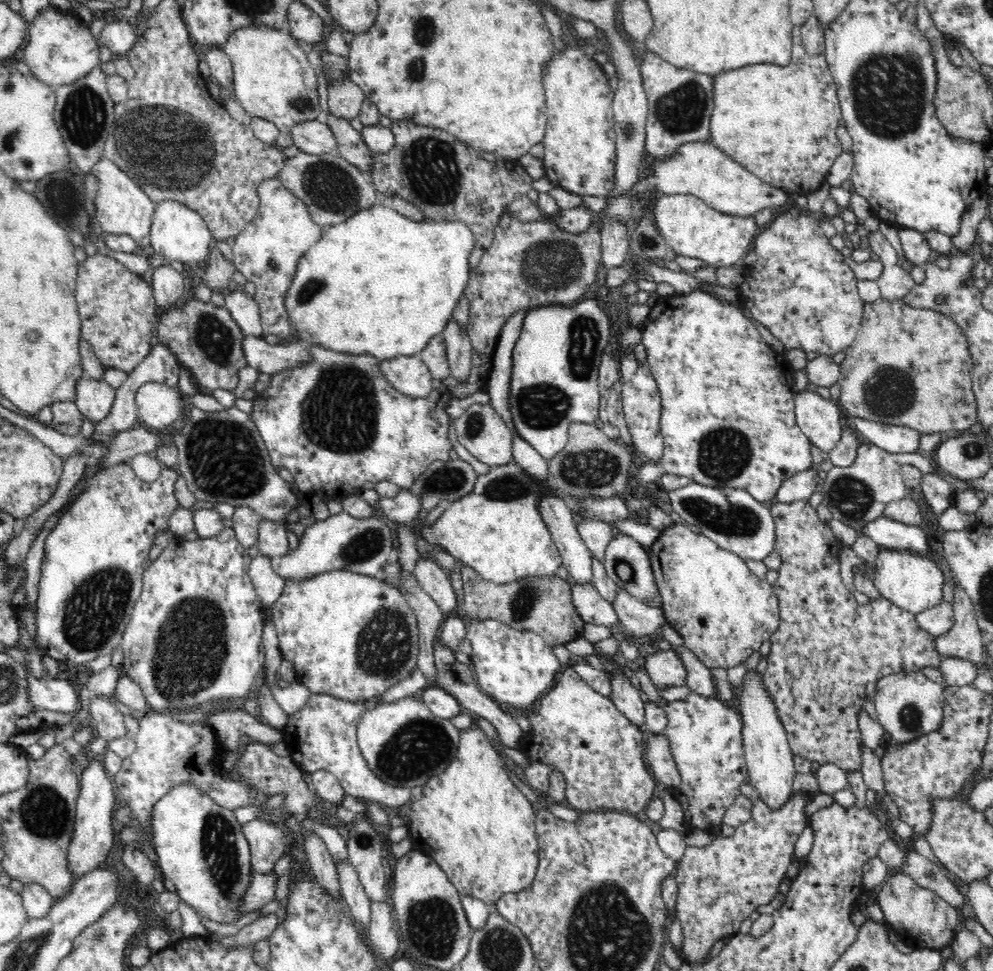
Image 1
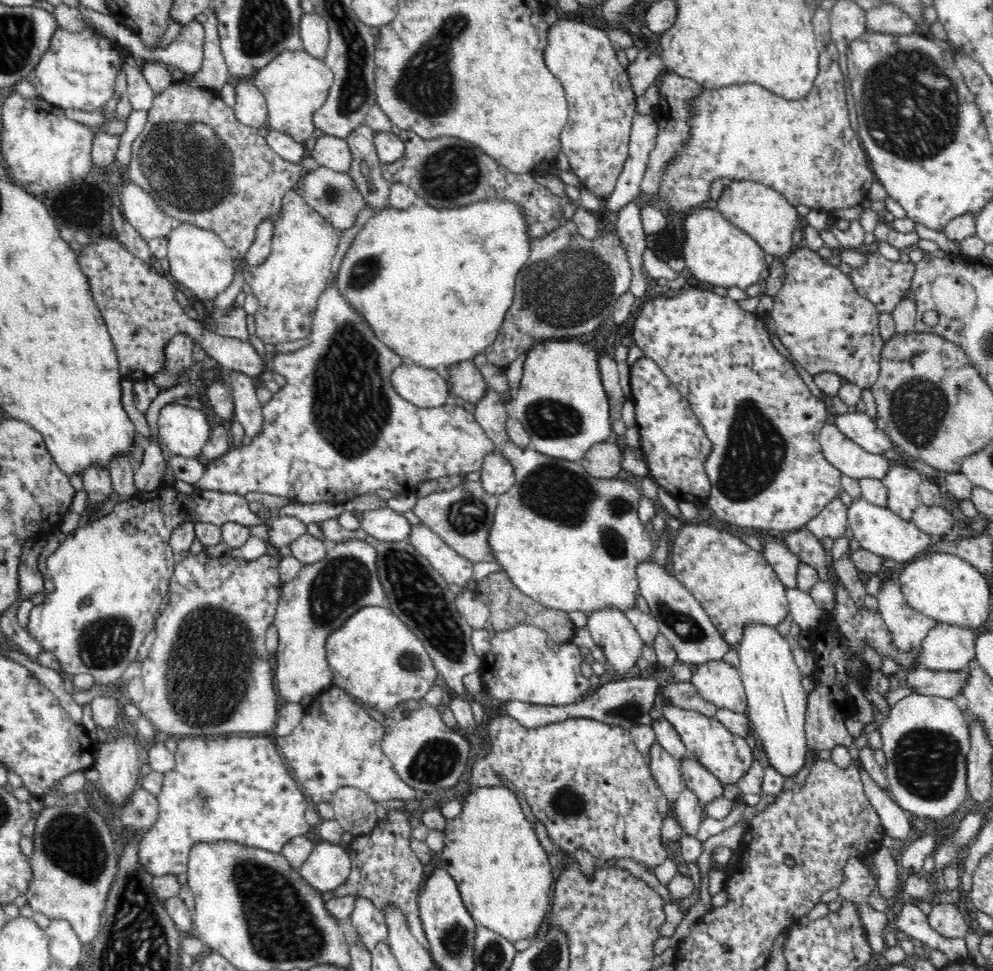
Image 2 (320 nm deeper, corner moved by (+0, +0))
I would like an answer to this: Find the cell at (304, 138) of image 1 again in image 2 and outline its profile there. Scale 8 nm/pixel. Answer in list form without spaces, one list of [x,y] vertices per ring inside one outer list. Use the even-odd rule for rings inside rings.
[[[324,134],[316,140],[311,154],[320,166],[336,172],[350,173],[352,153],[345,139]]]

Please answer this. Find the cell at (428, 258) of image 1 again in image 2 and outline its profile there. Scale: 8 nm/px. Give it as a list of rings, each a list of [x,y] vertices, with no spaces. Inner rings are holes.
[[[490,199],[488,202],[486,200],[477,200],[470,206],[443,209],[437,209],[426,203],[419,202],[402,210],[388,206],[372,216],[368,216],[368,222],[356,234],[345,253],[336,276],[336,282],[341,294],[370,324],[374,335],[381,342],[384,342],[386,346],[390,347],[398,357],[424,368],[442,370],[451,365],[464,362],[464,360],[472,361],[474,356],[483,354],[484,350],[495,342],[505,322],[506,312],[514,303],[516,278],[530,258],[530,235],[528,235],[528,227],[526,227],[526,217],[524,217],[520,206],[516,205],[514,201],[506,199]]]

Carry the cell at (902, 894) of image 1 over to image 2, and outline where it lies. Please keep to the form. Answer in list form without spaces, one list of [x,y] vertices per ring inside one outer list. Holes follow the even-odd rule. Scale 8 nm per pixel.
[[[939,903],[926,915],[930,926],[946,938],[964,938],[973,925],[964,919],[964,914],[954,903]]]

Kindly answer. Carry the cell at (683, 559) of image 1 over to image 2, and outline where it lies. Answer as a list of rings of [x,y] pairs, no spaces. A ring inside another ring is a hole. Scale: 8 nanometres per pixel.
[[[685,523],[670,545],[669,568],[694,595],[728,645],[741,641],[746,625],[764,623],[776,627],[789,618],[786,587],[768,560],[726,530],[707,523]]]

